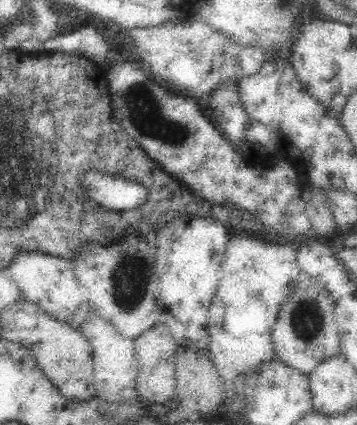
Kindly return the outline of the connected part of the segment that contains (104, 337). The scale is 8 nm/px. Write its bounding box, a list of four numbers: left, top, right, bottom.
[79,312,138,401]

